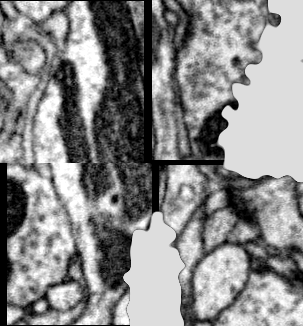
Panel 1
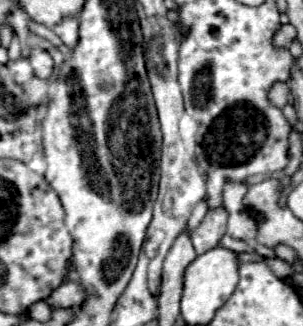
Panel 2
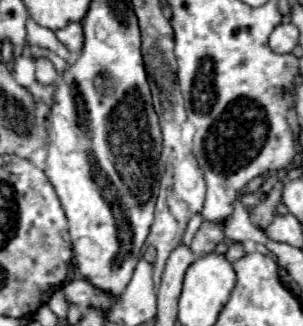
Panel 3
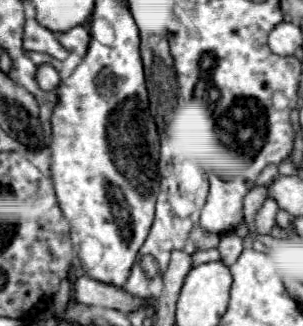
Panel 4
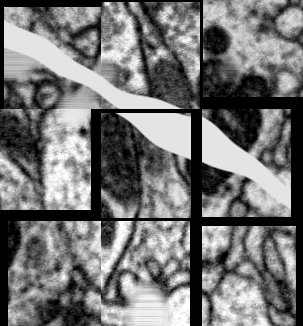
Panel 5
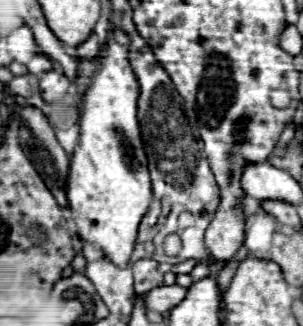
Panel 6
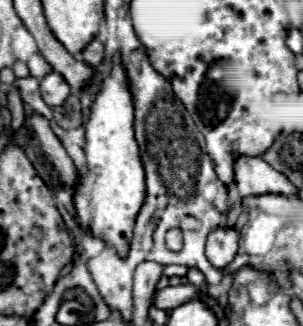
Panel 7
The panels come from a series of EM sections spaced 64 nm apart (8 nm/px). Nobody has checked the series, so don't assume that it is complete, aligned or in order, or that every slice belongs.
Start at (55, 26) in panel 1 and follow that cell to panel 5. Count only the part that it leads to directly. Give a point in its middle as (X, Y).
(88, 43)

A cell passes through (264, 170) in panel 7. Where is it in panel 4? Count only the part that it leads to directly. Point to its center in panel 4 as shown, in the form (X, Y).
(299, 196)

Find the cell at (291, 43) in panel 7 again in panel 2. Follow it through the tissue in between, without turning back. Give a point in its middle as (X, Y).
(285, 36)

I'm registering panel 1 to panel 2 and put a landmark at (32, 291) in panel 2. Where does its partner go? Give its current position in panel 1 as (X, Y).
(38, 289)

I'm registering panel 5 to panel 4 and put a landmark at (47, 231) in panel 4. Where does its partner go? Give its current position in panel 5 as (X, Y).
(48, 245)

